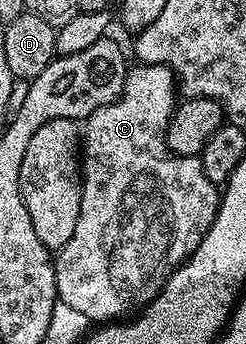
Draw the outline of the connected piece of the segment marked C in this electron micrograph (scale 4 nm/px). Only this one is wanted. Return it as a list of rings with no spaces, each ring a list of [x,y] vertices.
[[[134,64],[126,71],[122,95],[112,104],[100,107],[85,119],[84,133],[80,138],[80,169],[82,172],[82,199],[80,200],[80,220],[76,220],[76,232],[72,232],[72,240],[64,244],[57,251],[54,258],[54,275],[56,276],[56,288],[58,289],[58,301],[76,308],[84,316],[88,316],[91,323],[109,324],[115,320],[125,319],[133,315],[135,311],[151,302],[164,288],[166,279],[170,277],[170,271],[175,266],[182,265],[189,258],[190,253],[200,244],[200,240],[208,232],[212,220],[218,211],[220,190],[204,176],[201,157],[185,158],[174,154],[166,147],[166,129],[170,123],[170,117],[174,115],[176,105],[176,79],[174,73],[167,66],[160,64]]]

